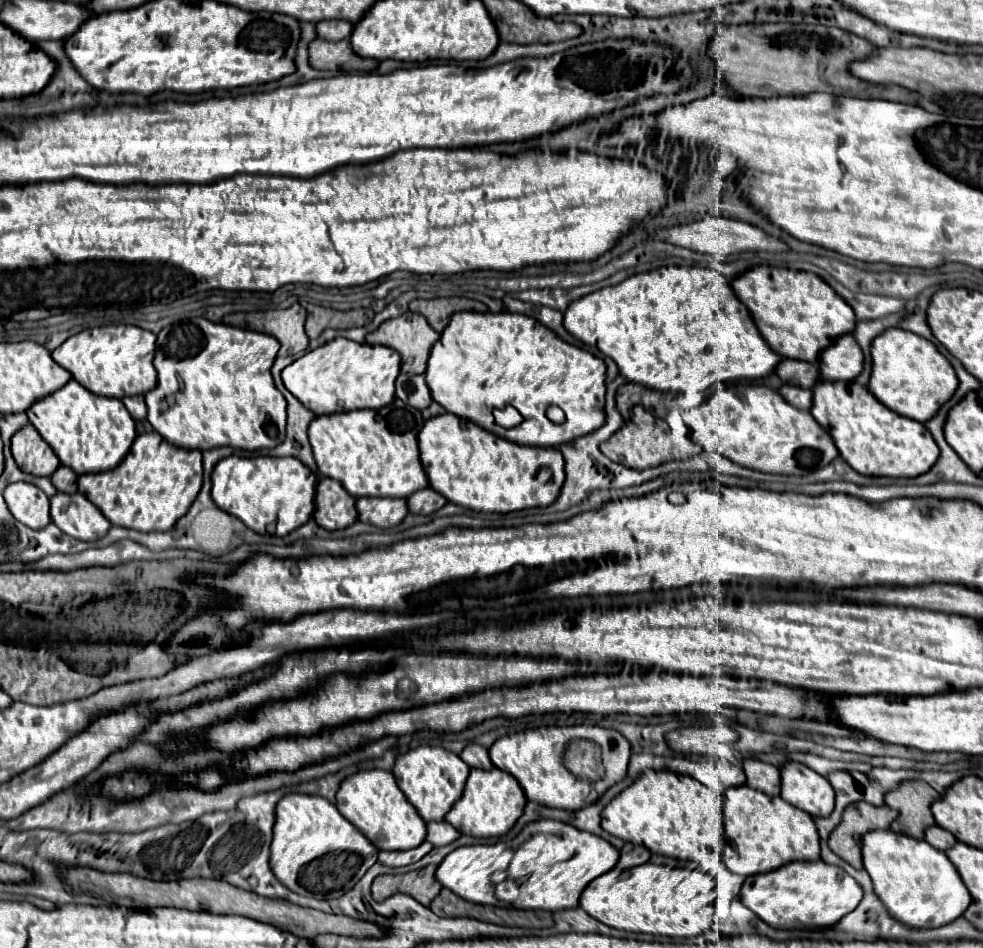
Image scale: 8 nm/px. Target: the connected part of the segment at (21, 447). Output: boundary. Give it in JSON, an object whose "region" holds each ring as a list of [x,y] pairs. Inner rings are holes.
{"region":[[[31,424],[17,430],[11,442],[13,458],[21,470],[35,476],[51,476],[59,468],[59,458]]]}

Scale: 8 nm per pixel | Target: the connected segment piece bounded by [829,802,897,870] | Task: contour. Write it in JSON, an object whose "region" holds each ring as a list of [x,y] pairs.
{"region":[[[853,802],[845,808],[841,824],[829,836],[829,848],[853,868],[861,870],[861,838],[879,828],[889,828],[897,812],[887,806],[871,806],[867,802]]]}

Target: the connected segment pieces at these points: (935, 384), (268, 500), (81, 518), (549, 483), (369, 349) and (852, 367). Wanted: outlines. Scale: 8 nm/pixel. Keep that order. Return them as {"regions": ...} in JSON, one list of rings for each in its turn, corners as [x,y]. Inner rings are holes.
{"regions":[[[[887,328],[871,344],[873,370],[869,378],[871,394],[881,400],[889,410],[895,410],[901,416],[915,418],[917,422],[927,422],[933,414],[953,396],[957,390],[957,376],[949,360],[935,348],[933,342],[901,330]]],[[[229,456],[215,466],[211,482],[213,502],[235,518],[241,518],[241,522],[257,534],[265,534],[267,526],[275,524],[275,536],[287,536],[311,520],[315,506],[315,474],[297,458]]],[[[57,492],[51,498],[51,520],[57,528],[77,540],[103,538],[111,528],[111,522],[101,514],[101,510],[79,492]]],[[[453,414],[429,418],[417,440],[429,486],[463,508],[507,514],[549,506],[557,498],[565,478],[565,462],[559,450],[511,444]]],[[[335,338],[325,346],[319,346],[283,372],[283,384],[291,394],[301,400],[313,414],[335,414],[347,410],[377,410],[393,402],[395,378],[399,376],[399,354],[387,346],[357,344],[347,338]]],[[[845,334],[845,336],[837,338],[837,344],[827,346],[819,354],[817,366],[819,366],[821,380],[855,380],[859,376],[859,372],[863,370],[863,354],[861,354],[861,348],[857,346],[855,338],[851,334]]]]}

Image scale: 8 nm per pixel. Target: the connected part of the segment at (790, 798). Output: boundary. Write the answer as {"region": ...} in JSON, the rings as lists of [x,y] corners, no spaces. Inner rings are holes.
{"region":[[[787,762],[781,768],[781,798],[813,818],[829,816],[835,806],[835,794],[827,778],[799,762]]]}

